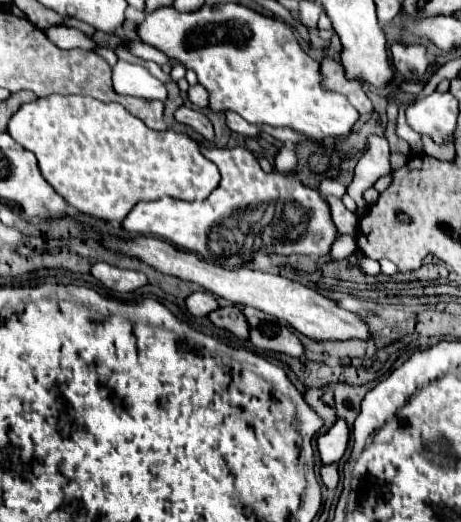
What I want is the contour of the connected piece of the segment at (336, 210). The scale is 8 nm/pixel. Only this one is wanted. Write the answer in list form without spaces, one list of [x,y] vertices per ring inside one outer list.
[[[330,205],[330,211],[340,233],[356,233],[358,217],[354,213],[350,213],[344,205]]]

